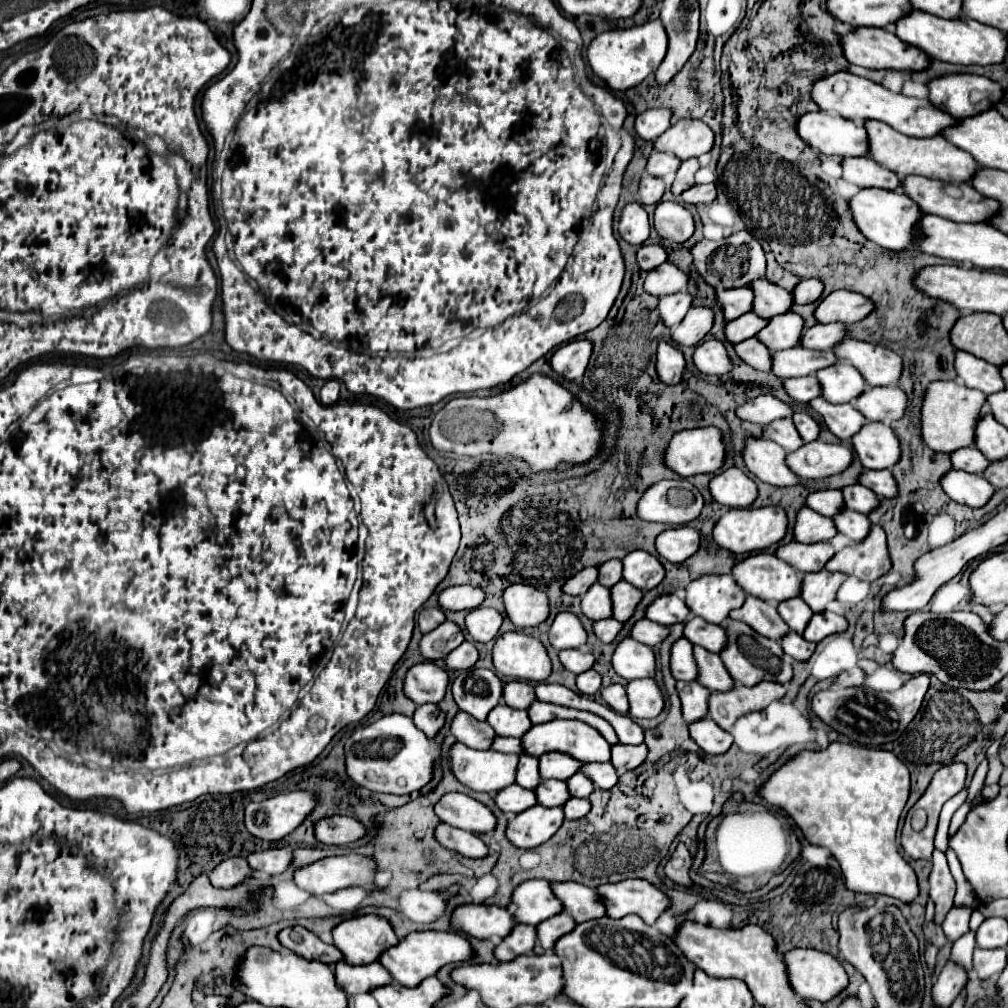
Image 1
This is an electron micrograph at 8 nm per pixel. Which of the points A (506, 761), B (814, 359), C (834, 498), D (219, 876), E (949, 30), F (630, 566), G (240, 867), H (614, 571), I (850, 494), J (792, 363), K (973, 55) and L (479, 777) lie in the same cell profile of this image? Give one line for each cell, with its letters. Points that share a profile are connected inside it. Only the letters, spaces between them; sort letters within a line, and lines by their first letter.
A L
B J
C
D G
E K
F
H
I

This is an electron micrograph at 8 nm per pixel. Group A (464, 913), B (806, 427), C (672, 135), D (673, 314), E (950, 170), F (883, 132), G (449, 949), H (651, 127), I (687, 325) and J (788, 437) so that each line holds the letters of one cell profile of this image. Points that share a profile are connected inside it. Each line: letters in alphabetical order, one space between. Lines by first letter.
A
B
C
D
E F
G
H
I
J

